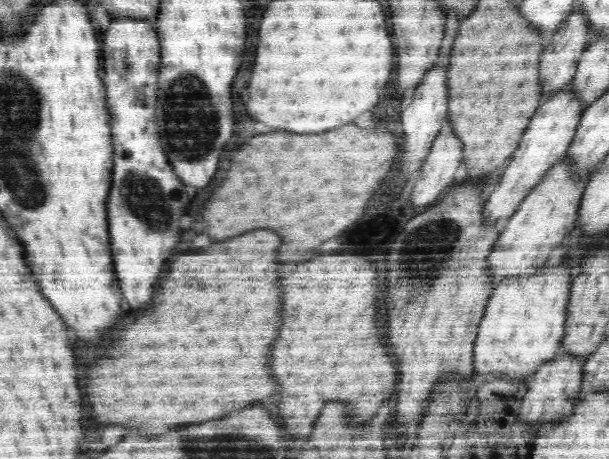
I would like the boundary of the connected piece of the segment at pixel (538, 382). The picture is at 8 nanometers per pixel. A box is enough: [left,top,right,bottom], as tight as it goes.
[519,356,584,430]

